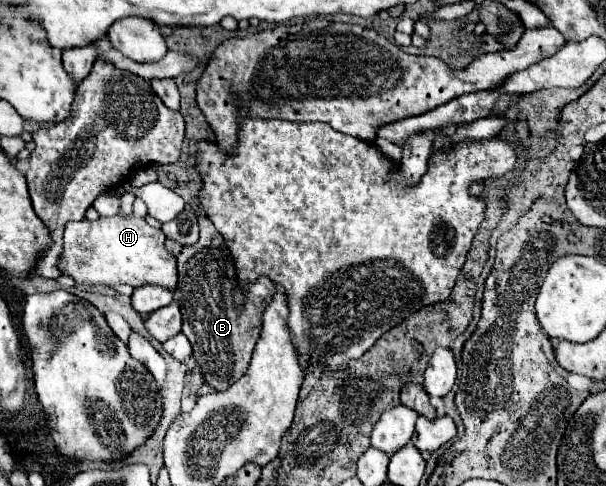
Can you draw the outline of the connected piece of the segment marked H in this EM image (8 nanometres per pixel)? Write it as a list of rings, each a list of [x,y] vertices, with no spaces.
[[[136,198],[133,203],[133,212],[129,216],[111,216],[111,218],[99,218],[95,222],[91,220],[79,220],[79,222],[67,222],[65,226],[65,236],[63,236],[63,252],[59,256],[57,268],[61,274],[71,276],[75,284],[87,284],[87,286],[115,286],[115,284],[129,284],[133,288],[143,286],[143,284],[157,284],[165,288],[175,288],[177,284],[177,262],[175,258],[165,250],[165,234],[157,228],[151,228],[145,222],[147,216],[146,204],[140,198]]]

